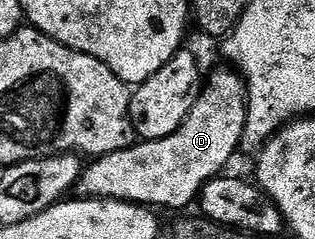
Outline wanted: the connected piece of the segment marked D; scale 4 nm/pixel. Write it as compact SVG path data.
M233 69L217 71L208 76L207 82L201 88L201 94L193 103L188 117L179 125L175 133L162 139L146 139L134 142L133 146L119 153L102 155L94 158L93 163L84 168L81 178L75 188L78 196L86 199L121 199L124 203L136 203L150 209L170 207L177 211L200 196L205 184L218 178L221 171L232 161L235 151L240 148L242 135L245 132L246 113L248 111L248 92L245 89L244 78Z

